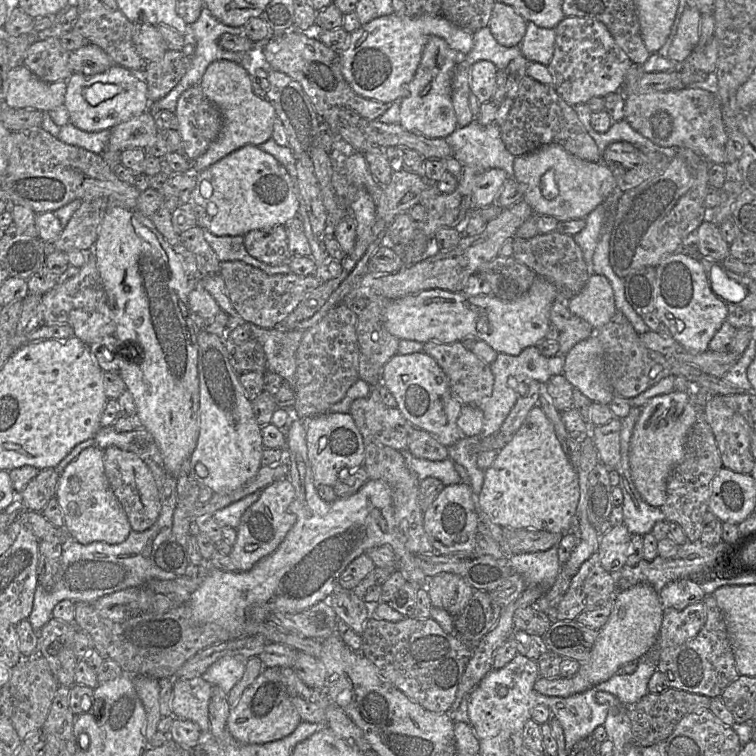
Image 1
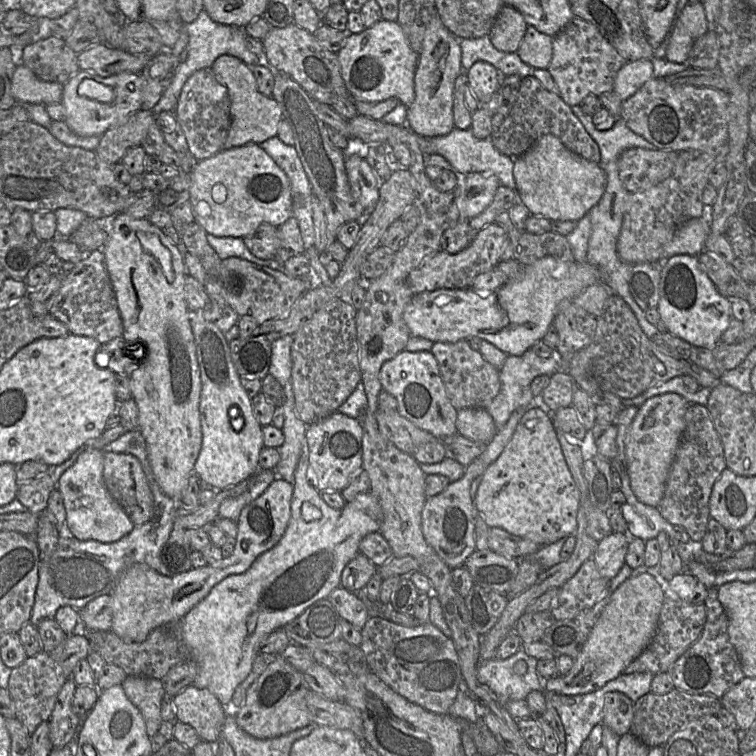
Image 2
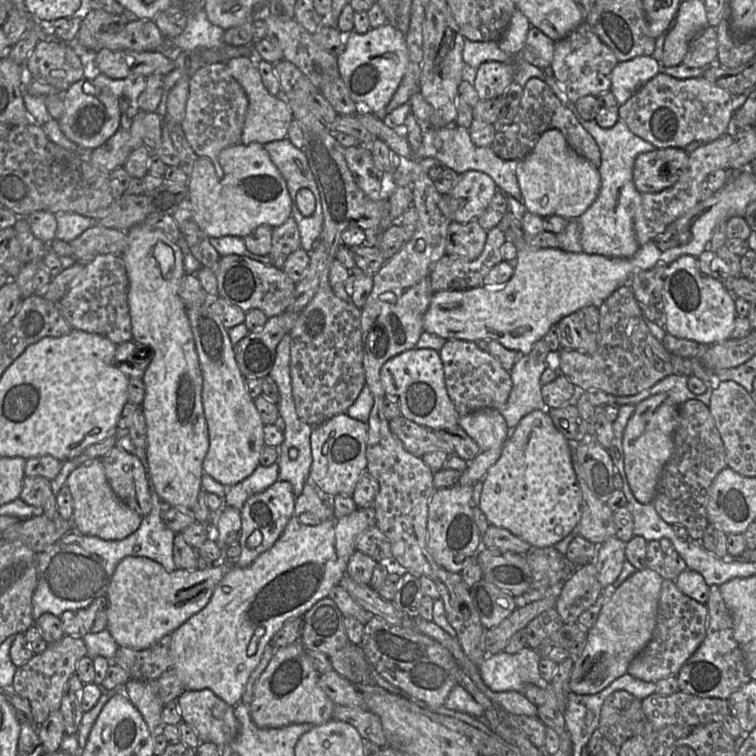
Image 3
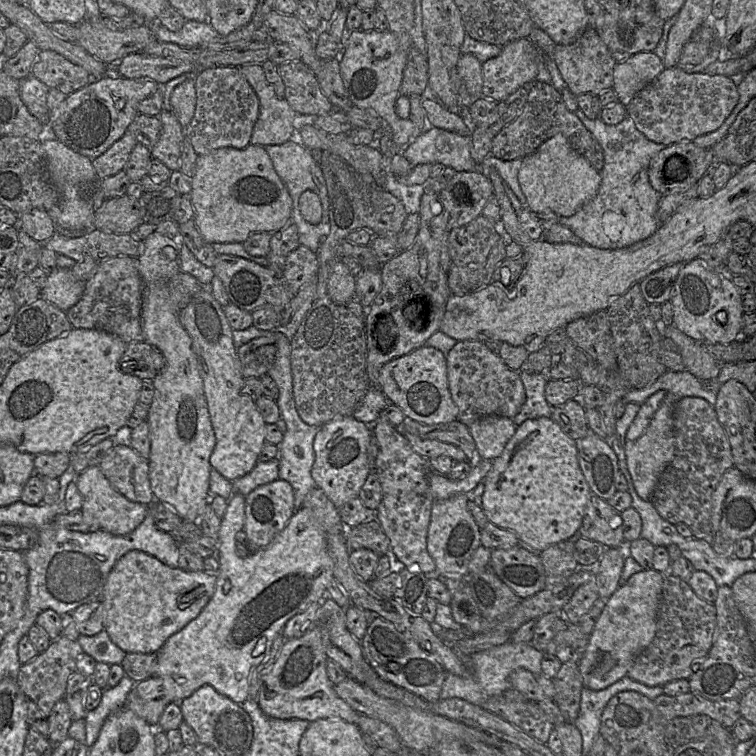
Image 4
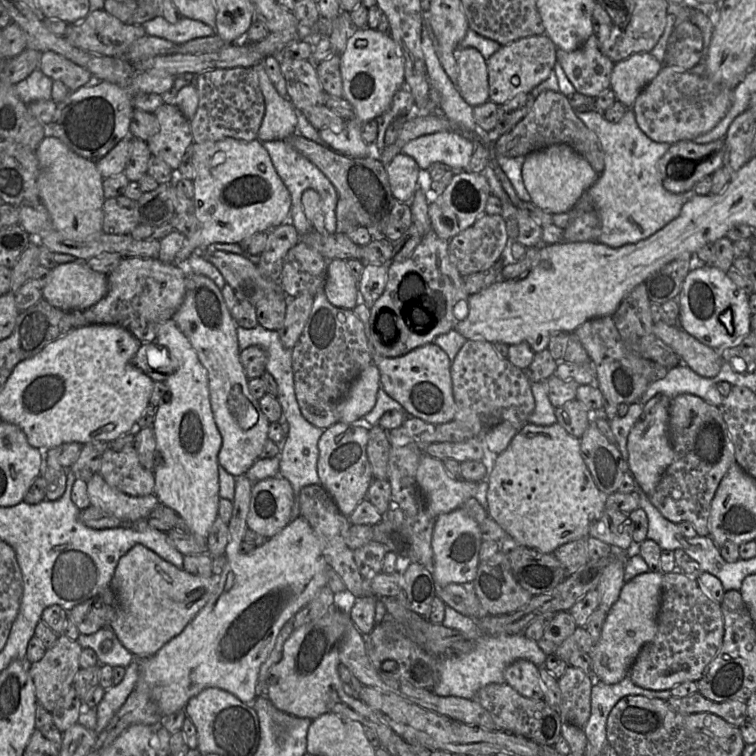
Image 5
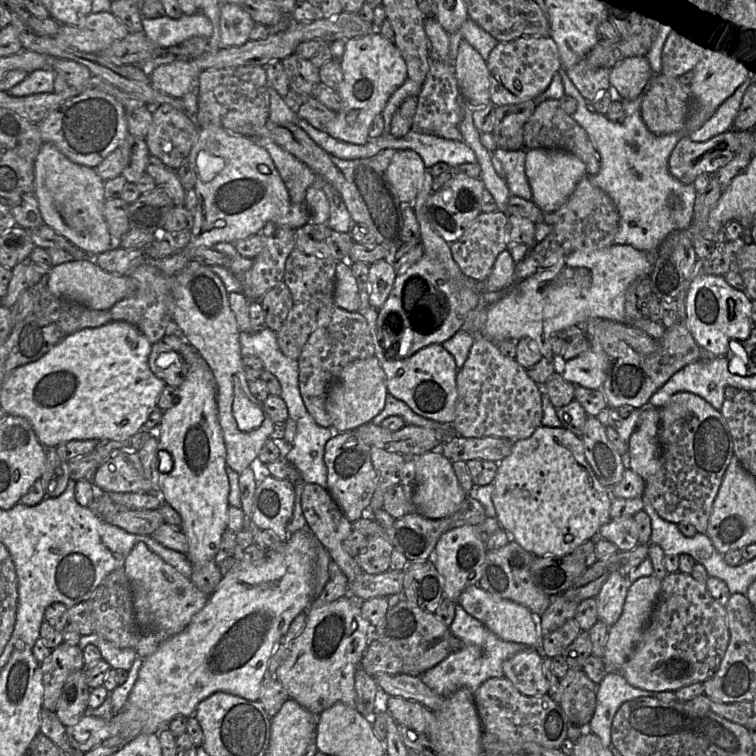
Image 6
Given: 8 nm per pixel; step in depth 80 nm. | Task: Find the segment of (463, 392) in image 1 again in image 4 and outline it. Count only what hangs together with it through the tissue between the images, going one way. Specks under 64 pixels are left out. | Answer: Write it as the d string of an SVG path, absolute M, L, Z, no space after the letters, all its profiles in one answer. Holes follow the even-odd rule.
M457 341L446 355L446 362L449 390L458 408L457 420L466 426L488 415L512 419L525 403L526 394L519 371L509 368L484 341Z

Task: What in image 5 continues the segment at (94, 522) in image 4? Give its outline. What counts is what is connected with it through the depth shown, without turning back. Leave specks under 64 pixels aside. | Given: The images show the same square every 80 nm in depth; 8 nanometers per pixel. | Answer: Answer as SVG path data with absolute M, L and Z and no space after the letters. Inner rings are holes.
M99 473L87 481L87 493L90 506L131 522L143 520L159 504L155 494L136 497L110 487Z

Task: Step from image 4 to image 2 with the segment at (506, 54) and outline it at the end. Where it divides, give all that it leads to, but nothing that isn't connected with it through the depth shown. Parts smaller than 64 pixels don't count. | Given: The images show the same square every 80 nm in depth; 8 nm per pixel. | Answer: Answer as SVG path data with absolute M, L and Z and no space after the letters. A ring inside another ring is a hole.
M477 61L467 71L468 85L480 104L487 102L500 88L502 75L489 62Z

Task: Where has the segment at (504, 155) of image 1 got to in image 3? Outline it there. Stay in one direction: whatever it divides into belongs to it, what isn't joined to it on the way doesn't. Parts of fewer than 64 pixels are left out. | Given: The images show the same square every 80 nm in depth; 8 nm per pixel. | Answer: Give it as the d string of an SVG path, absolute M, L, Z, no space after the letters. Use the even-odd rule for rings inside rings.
M453 124L442 128L423 128L421 146L416 153L413 153L412 157L414 159L436 158L443 167L451 168L458 174L463 174L469 170L481 171L493 179L498 190L513 196L520 202L523 200L516 176L516 169L520 160L504 160L498 157L491 147L476 146L471 140L469 129L464 127Z

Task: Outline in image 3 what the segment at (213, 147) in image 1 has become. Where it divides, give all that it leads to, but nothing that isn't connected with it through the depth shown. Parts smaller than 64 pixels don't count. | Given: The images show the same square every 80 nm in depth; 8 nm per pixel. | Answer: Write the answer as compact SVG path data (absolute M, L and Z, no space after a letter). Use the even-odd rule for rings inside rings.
M234 57L229 59L225 64L233 78L242 86L248 98L248 108L242 130L241 144L248 145L252 142L257 142L264 145L286 138L288 128L293 120L287 100L269 93L262 82L256 64L250 57Z

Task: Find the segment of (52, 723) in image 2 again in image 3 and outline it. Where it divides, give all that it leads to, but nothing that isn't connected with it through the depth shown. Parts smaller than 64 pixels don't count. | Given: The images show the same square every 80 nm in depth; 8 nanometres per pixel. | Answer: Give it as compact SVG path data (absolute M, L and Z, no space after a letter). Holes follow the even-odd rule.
M73 674L67 681L62 695L61 711L64 724L65 734L76 734L81 723L83 710L81 708L81 694L84 684L76 674Z

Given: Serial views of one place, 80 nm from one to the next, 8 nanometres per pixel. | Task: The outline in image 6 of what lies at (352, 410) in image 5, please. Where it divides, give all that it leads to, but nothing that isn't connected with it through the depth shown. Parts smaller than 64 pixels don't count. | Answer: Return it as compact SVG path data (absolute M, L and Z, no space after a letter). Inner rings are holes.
M376 356L346 365L330 385L326 395L325 407L334 431L339 433L353 431L371 422L384 408L387 392L386 375Z

